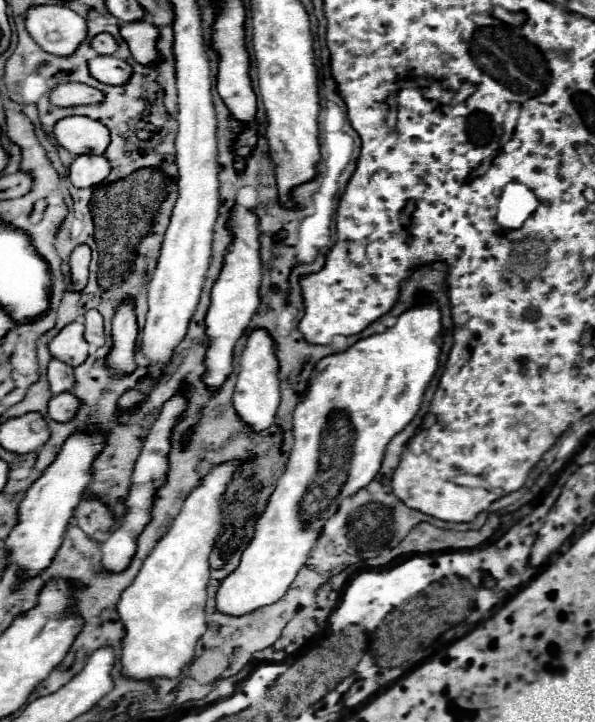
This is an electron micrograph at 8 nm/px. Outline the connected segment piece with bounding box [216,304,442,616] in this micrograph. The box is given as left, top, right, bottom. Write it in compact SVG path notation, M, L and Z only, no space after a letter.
M420 304L400 314L398 322L386 332L362 338L348 350L326 356L316 364L310 376L310 386L294 410L294 446L286 470L254 524L254 536L242 550L238 568L220 582L216 592L218 612L244 616L262 606L274 604L286 594L298 570L306 564L324 522L336 512L338 500L354 496L376 478L388 442L404 430L420 410L422 396L438 368L442 346L440 328L442 324L436 304Z

